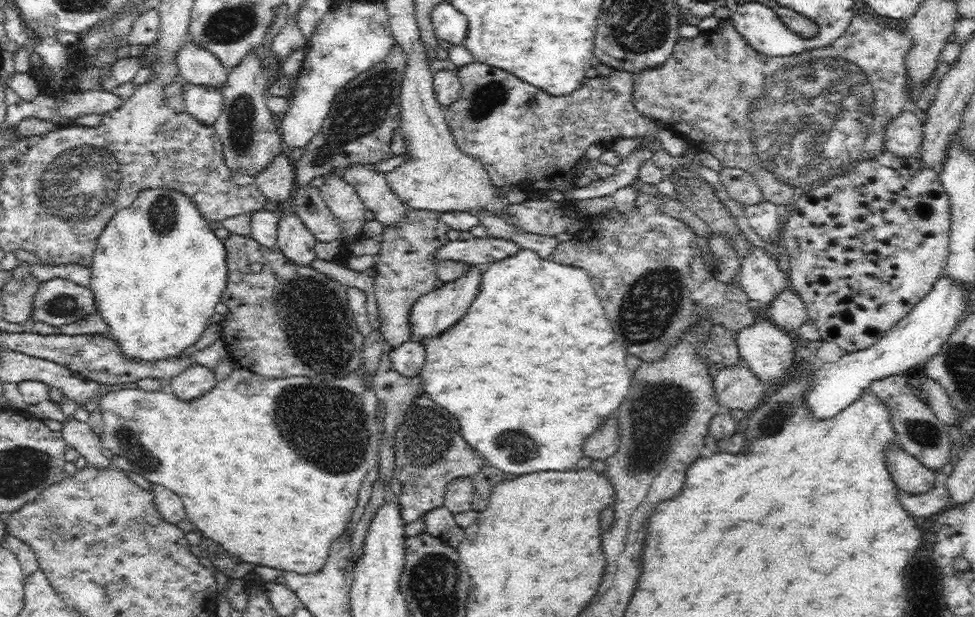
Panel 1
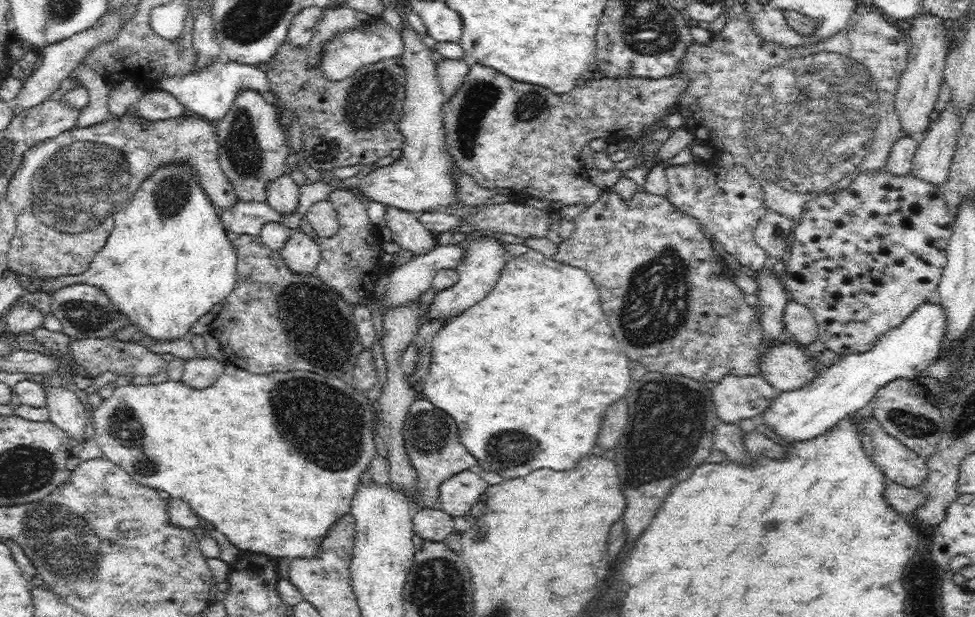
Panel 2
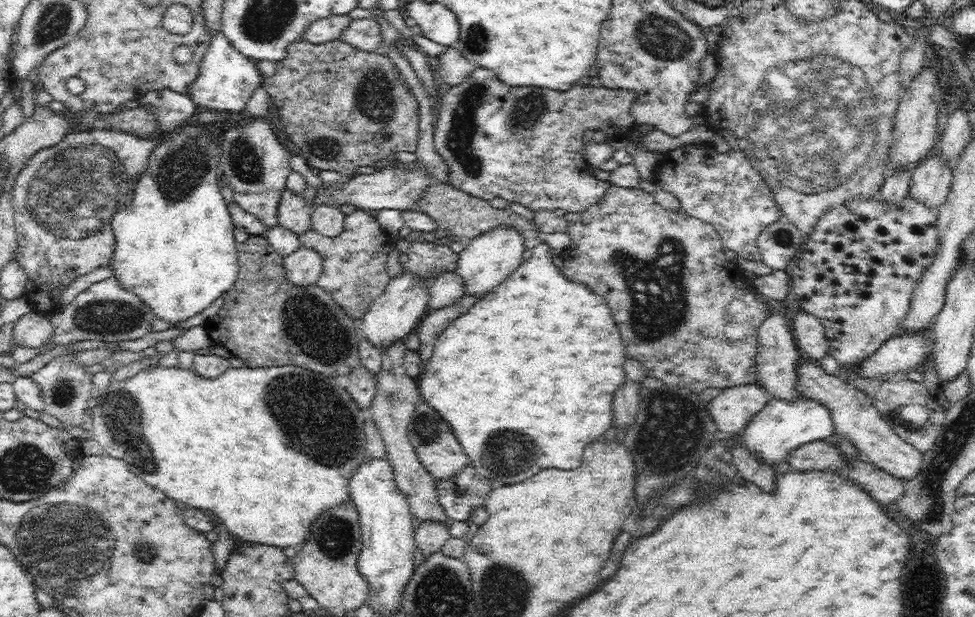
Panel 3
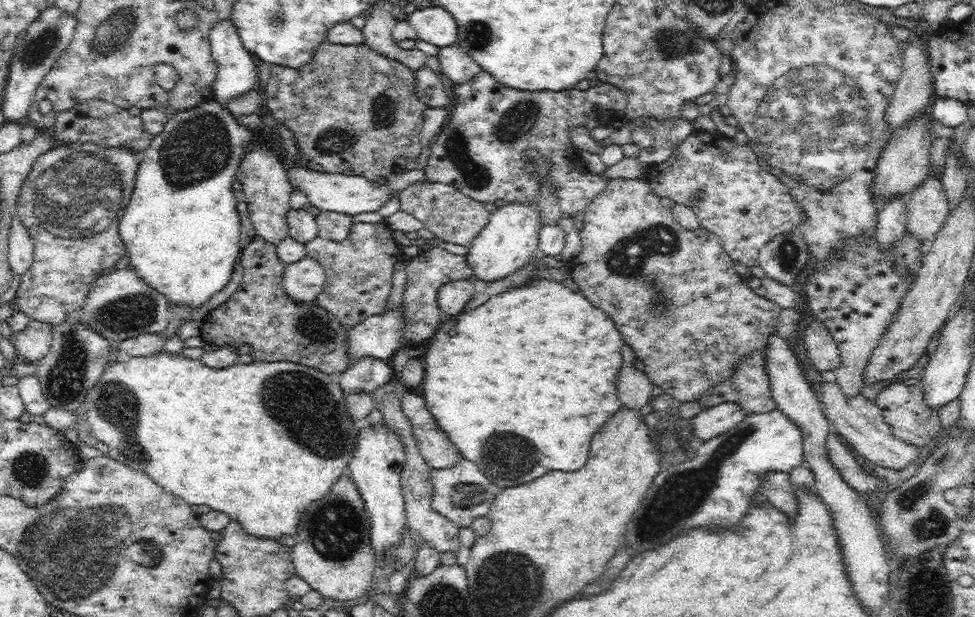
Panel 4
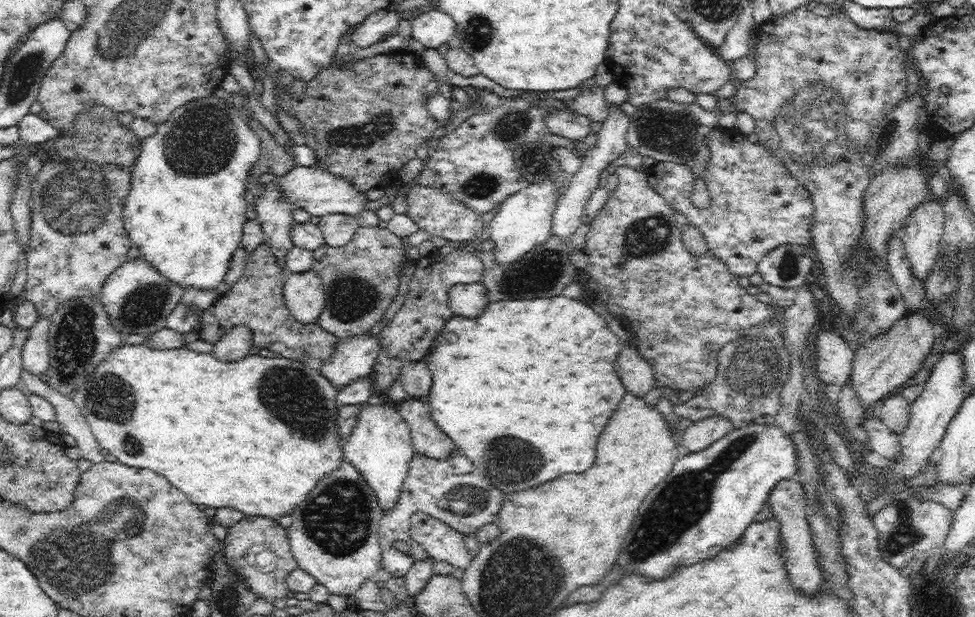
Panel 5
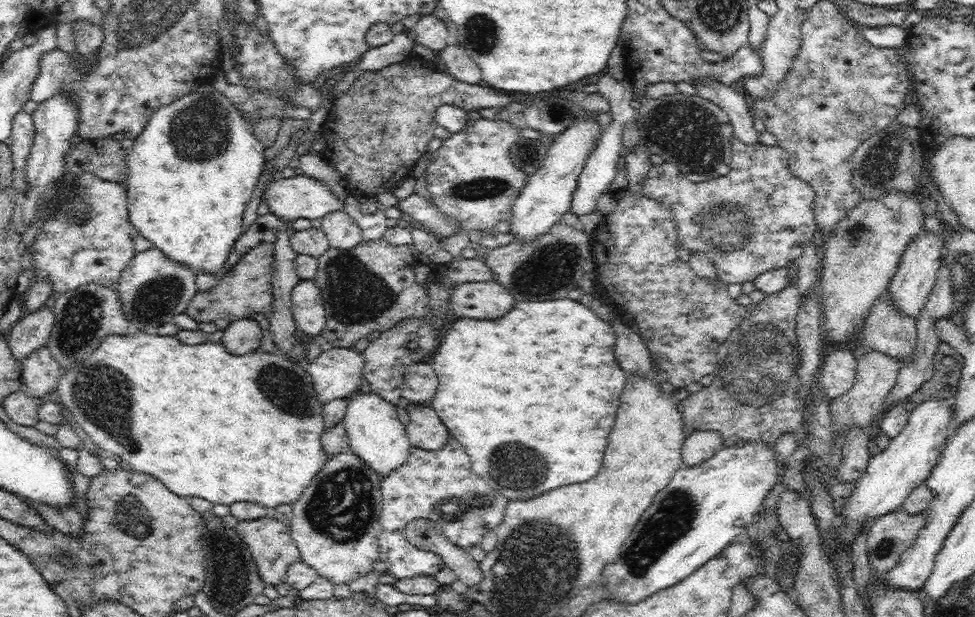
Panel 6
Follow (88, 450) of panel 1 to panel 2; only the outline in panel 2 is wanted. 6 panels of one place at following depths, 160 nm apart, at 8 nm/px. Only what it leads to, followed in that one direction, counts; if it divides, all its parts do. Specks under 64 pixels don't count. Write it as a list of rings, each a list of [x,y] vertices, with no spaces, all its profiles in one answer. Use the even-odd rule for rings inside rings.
[[[49,381],[42,385],[45,388],[45,406],[49,410],[49,420],[70,437],[82,441],[82,434],[91,424],[87,418],[88,407],[70,388],[63,385],[52,386]]]

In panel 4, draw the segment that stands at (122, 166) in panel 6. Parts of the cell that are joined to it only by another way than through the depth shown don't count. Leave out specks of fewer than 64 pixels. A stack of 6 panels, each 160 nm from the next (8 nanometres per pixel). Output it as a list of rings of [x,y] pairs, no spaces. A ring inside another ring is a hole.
[[[100,99],[84,101],[69,111],[57,113],[52,132],[56,140],[63,144],[90,143],[102,147],[132,149],[140,157],[155,138],[155,135],[145,129],[141,115],[133,116],[128,109],[118,108],[118,106]]]

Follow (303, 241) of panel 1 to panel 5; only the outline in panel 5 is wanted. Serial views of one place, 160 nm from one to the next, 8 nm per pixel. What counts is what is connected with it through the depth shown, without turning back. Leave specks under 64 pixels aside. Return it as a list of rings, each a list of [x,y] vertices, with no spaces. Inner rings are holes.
[[[316,270],[287,273],[283,277],[282,295],[291,315],[302,324],[318,322],[325,304],[325,290]]]

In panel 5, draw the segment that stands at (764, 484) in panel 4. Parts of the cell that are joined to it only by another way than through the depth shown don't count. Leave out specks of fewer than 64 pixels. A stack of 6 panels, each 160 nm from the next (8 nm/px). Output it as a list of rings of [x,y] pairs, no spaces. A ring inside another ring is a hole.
[[[790,479],[780,480],[772,492],[769,494],[768,502],[772,506],[773,516],[780,523],[782,543],[784,544],[784,564],[788,568],[790,574],[790,582],[794,588],[798,588],[802,594],[812,594],[816,596],[822,590],[822,582],[824,577],[821,571],[820,563],[817,559],[815,545],[813,544],[813,536],[809,527],[808,519],[806,518],[806,499],[804,487],[800,482],[792,482]]]

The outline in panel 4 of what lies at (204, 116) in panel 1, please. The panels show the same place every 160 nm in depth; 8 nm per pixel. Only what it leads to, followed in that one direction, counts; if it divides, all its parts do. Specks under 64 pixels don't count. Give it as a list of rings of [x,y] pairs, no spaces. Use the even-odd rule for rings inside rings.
[[[232,19],[217,20],[211,28],[210,34],[210,51],[212,51],[212,59],[216,60],[216,78],[212,82],[212,94],[216,101],[222,105],[232,100],[232,98],[239,97],[245,92],[257,87],[258,80],[258,61],[254,55],[250,54],[244,48],[242,39],[238,35],[236,25],[232,23]]]

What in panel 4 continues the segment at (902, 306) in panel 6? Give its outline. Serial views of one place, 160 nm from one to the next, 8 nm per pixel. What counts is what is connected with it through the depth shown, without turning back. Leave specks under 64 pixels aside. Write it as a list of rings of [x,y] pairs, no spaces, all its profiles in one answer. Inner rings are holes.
[[[930,175],[918,188],[903,197],[907,210],[907,232],[927,249],[951,214],[940,178]]]

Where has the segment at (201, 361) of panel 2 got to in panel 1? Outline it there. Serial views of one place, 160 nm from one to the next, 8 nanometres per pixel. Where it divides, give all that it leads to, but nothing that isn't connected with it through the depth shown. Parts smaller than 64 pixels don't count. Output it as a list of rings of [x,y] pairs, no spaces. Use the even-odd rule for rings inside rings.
[[[194,363],[170,379],[170,383],[171,386],[168,389],[176,394],[176,397],[189,401],[206,394],[217,383],[217,380],[214,370]]]

